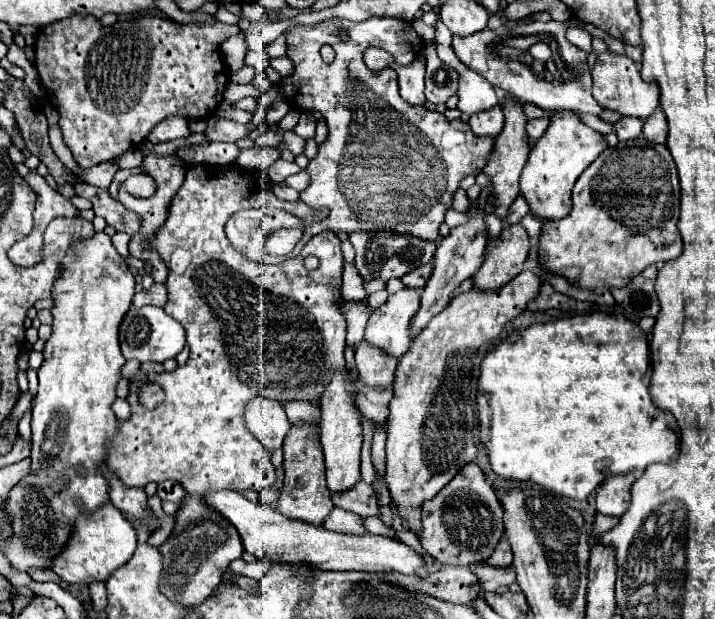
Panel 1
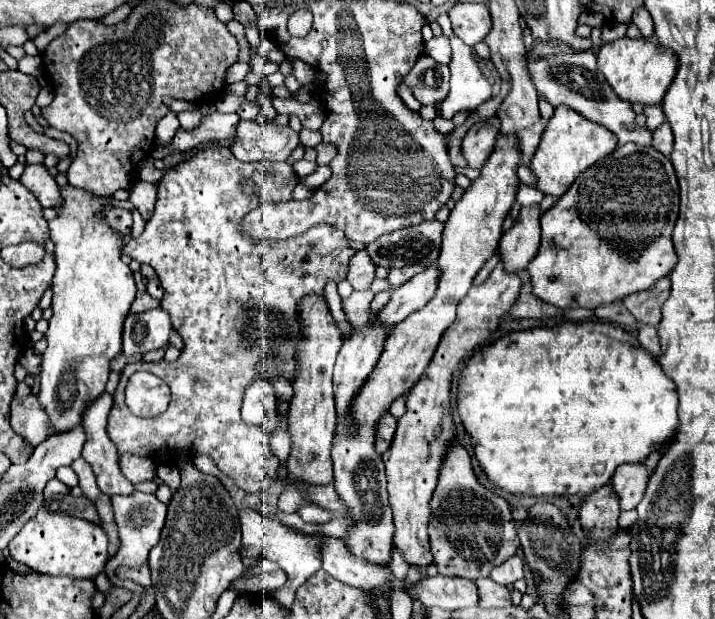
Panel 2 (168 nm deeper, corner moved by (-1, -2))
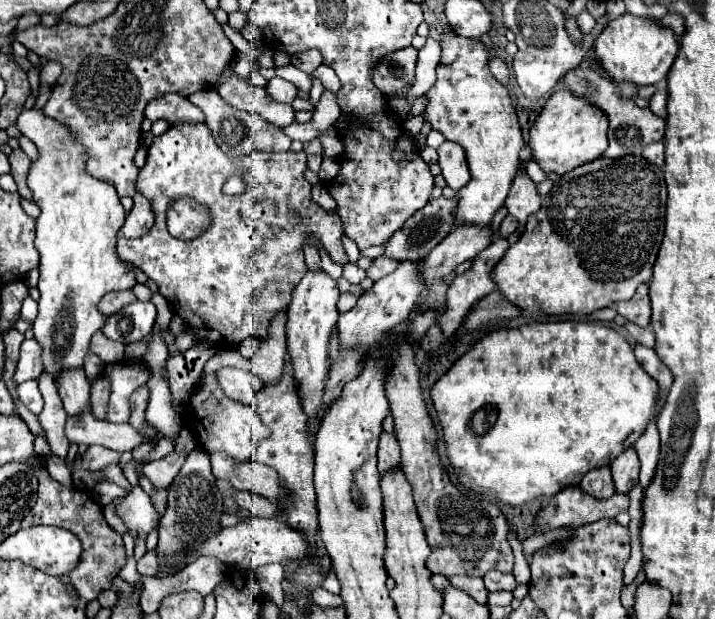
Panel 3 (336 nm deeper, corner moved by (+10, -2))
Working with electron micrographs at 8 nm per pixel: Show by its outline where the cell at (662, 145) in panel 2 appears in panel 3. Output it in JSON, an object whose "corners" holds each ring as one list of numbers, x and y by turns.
{"corners":[[659,141,659,143,651,143,651,145,647,145,645,149,643,149,643,157,649,161,649,163,653,163,653,165,657,165,657,167,663,167,663,155,665,155,665,147,663,147,663,143]]}

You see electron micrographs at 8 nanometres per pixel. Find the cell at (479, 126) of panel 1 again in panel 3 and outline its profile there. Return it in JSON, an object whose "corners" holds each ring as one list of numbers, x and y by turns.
{"corners":[[445,141,437,151,439,151,437,163,441,167,441,173,447,181,447,185,453,191,459,191,471,179,467,159,465,159,465,151,457,143,451,143,451,141]]}

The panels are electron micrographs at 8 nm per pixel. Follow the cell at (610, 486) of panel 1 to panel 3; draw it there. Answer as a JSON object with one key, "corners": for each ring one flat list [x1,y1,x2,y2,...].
{"corners":[[629,447,621,455,617,455,617,459,611,463,611,471,615,481,615,491,629,493,633,485,637,485,637,475,639,475,639,459,635,447]]}

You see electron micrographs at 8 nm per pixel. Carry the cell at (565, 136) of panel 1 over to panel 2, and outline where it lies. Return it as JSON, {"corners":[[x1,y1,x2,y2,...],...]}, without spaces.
{"corners":[[564,105,556,107,554,117,546,123,538,151,530,163,530,169,538,179,536,189,552,197,564,195,564,191,568,191,568,187,582,171,586,171,598,159,610,155,614,149,616,149,616,135,612,135,612,131,584,119,580,113,572,111,570,107]]}

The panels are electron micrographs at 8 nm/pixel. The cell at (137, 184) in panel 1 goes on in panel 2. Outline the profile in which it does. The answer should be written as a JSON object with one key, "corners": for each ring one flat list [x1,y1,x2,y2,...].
{"corners":[[138,181,130,189,130,203,140,211,144,221,148,221,154,213,156,193,158,193,158,185,156,183,144,183,144,181]]}

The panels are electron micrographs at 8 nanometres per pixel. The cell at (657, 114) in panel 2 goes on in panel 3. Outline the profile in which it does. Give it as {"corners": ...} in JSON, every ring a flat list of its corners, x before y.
{"corners":[[663,79,661,85,657,85,657,93,651,97,651,105,649,107,659,117,667,117,667,83,665,83,665,79]]}

